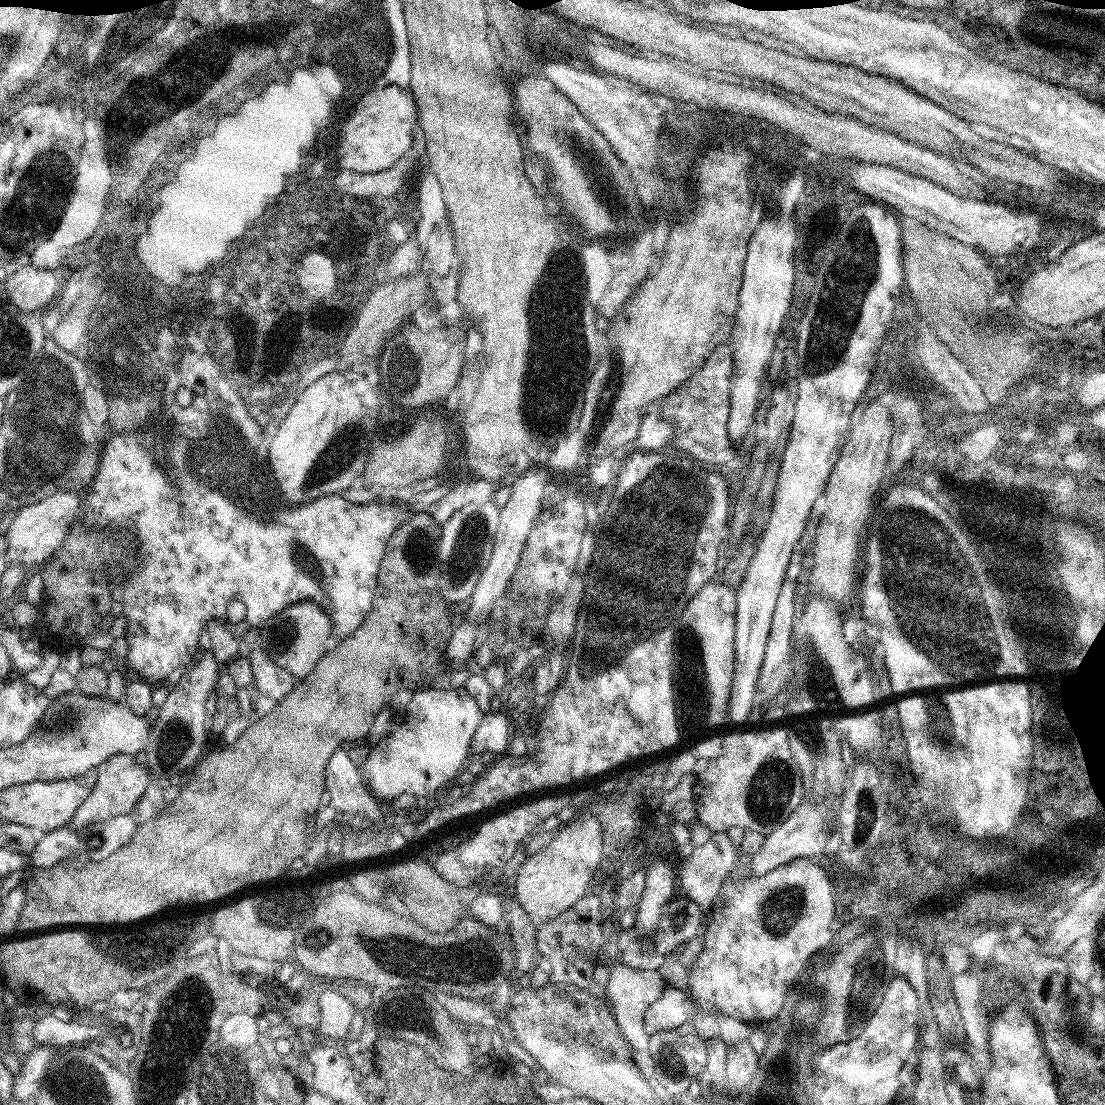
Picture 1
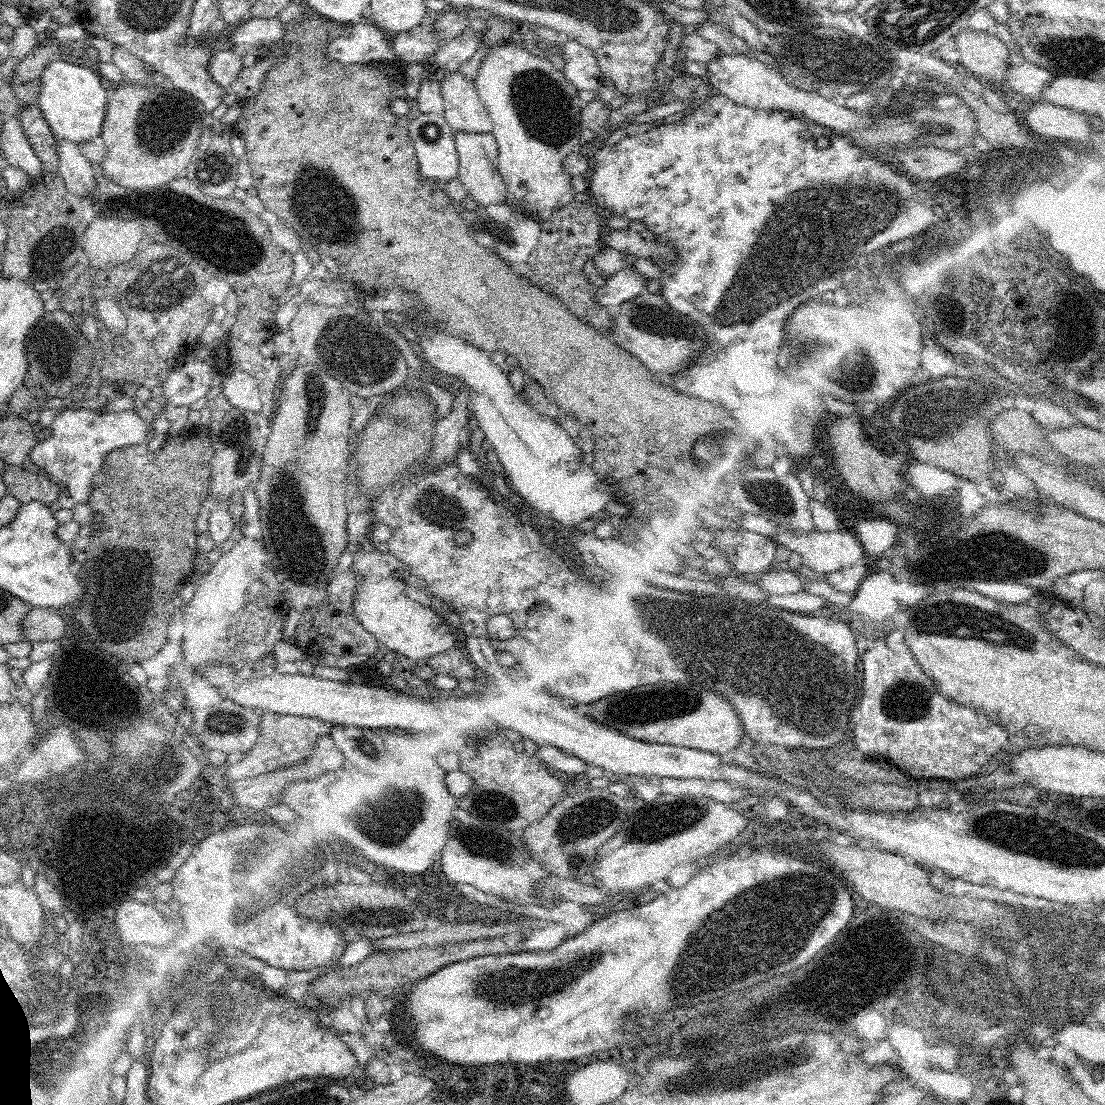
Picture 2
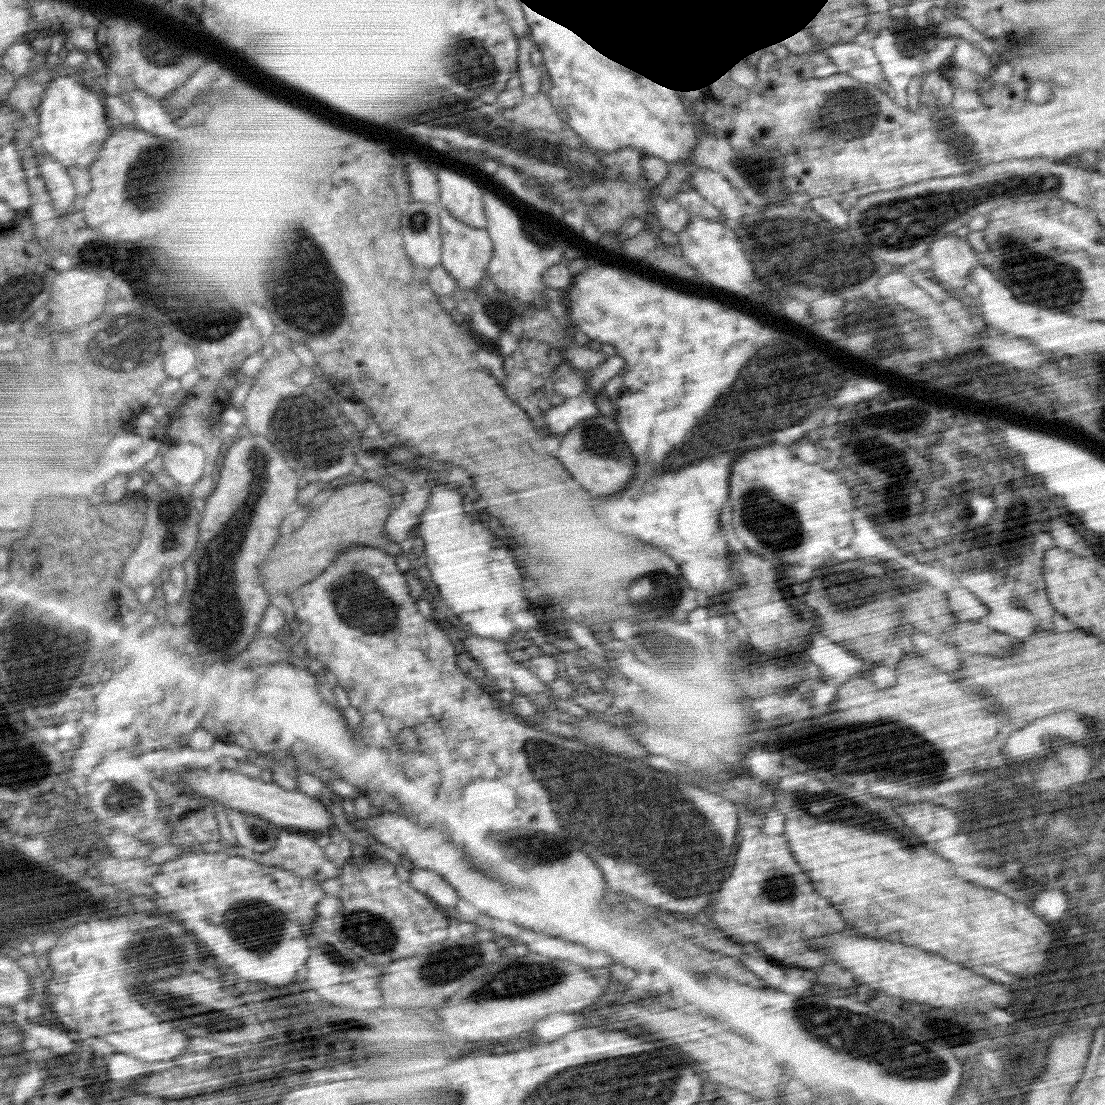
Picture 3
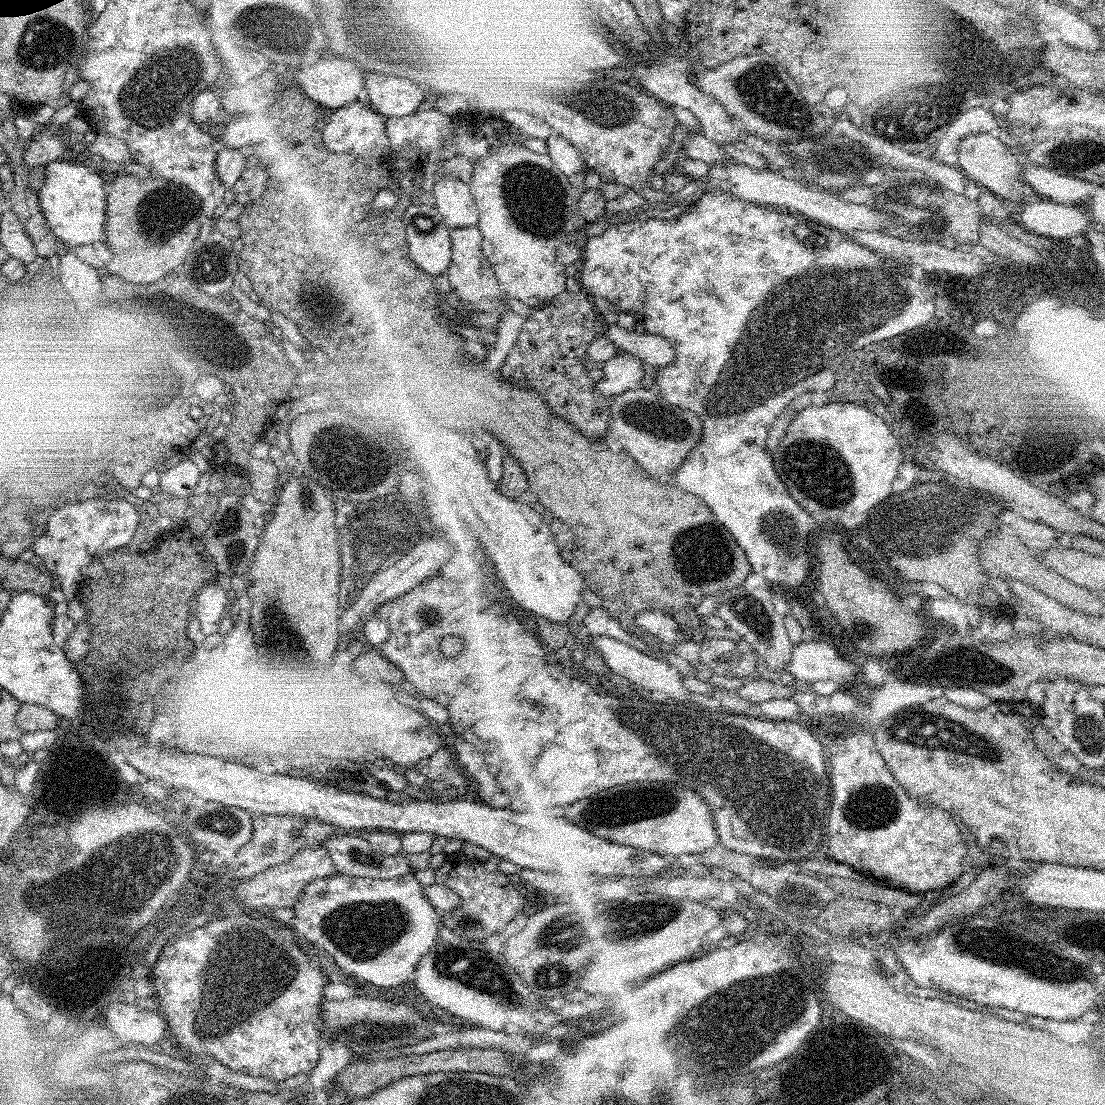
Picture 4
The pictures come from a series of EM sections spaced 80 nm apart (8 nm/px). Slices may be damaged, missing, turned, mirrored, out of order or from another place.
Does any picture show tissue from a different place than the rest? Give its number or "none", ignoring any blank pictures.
none

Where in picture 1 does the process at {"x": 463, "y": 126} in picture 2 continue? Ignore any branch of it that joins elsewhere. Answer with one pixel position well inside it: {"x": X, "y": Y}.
{"x": 46, "y": 805}

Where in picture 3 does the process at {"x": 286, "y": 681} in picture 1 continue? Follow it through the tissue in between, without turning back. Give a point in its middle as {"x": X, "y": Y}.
{"x": 559, "y": 420}

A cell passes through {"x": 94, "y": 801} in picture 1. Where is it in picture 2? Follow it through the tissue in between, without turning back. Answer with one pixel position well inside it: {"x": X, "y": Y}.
{"x": 477, "y": 153}

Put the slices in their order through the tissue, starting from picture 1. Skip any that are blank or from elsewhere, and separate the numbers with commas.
1, 3, 2, 4

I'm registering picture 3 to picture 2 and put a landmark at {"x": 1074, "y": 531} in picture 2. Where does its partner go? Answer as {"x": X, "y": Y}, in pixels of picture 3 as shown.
{"x": 978, "y": 736}

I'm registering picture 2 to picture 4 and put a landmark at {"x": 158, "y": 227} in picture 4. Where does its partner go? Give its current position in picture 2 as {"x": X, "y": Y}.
{"x": 164, "y": 128}

